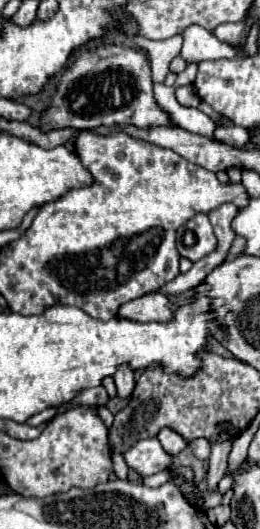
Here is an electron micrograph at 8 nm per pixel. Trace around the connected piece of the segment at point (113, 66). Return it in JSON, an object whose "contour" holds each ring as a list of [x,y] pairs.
{"contour":[[[98,45],[80,53],[60,75],[54,105],[42,117],[42,129],[76,127],[92,129],[96,125],[114,125],[128,121],[132,125],[172,125],[168,115],[158,109],[152,97],[152,71],[140,51],[120,45]]]}

